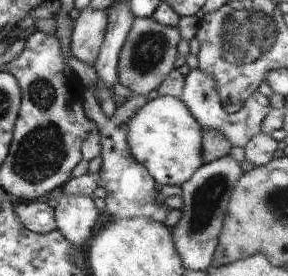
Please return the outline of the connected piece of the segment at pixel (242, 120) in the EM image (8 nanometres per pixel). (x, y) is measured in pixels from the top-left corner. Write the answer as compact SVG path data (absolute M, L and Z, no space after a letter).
M198 68L190 71L185 77L184 83L180 100L189 109L189 113L193 115L193 119L199 123L199 127L202 130L213 129L213 131L219 131L231 143L231 147L243 148L249 139L253 139L255 135L261 133L262 122L272 110L270 99L256 90L245 101L245 104L239 111L228 113L221 105L221 99L219 99L219 93L217 93L213 77L203 75Z

